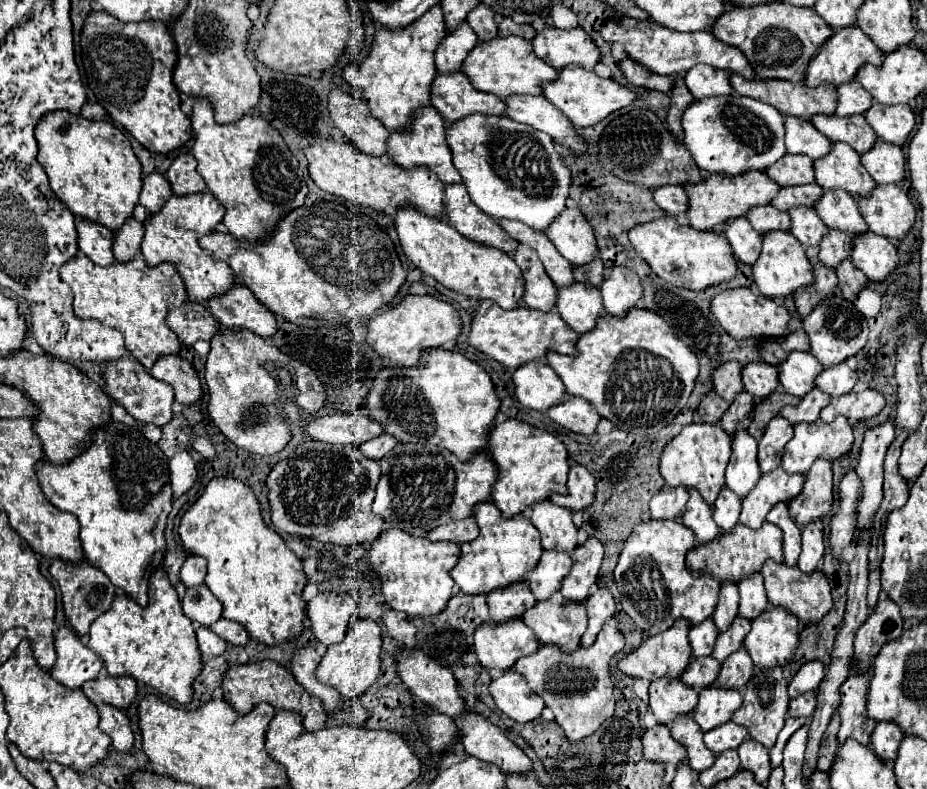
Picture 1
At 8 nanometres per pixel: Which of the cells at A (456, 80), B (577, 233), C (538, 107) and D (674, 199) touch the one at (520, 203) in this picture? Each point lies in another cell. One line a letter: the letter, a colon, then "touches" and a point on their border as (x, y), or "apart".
A: touches (473, 114)
B: touches (555, 219)
C: touches (531, 126)
D: apart

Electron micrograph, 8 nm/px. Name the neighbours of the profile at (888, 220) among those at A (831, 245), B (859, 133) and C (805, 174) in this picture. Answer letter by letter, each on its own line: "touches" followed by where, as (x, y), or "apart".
A: apart
B: apart
C: apart

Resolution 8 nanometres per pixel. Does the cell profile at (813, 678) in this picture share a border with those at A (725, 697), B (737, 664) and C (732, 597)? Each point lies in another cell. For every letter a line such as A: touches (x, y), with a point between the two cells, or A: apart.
A: apart
B: apart
C: apart

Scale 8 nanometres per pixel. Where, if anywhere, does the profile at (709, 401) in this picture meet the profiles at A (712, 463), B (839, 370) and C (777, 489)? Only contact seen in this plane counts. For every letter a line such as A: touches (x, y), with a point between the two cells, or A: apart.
A: touches (706, 422)
B: apart
C: apart

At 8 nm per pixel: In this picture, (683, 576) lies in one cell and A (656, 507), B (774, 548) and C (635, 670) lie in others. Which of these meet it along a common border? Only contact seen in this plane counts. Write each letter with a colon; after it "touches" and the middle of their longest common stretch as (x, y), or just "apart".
A: touches (665, 518)
B: touches (699, 570)
C: touches (671, 625)

